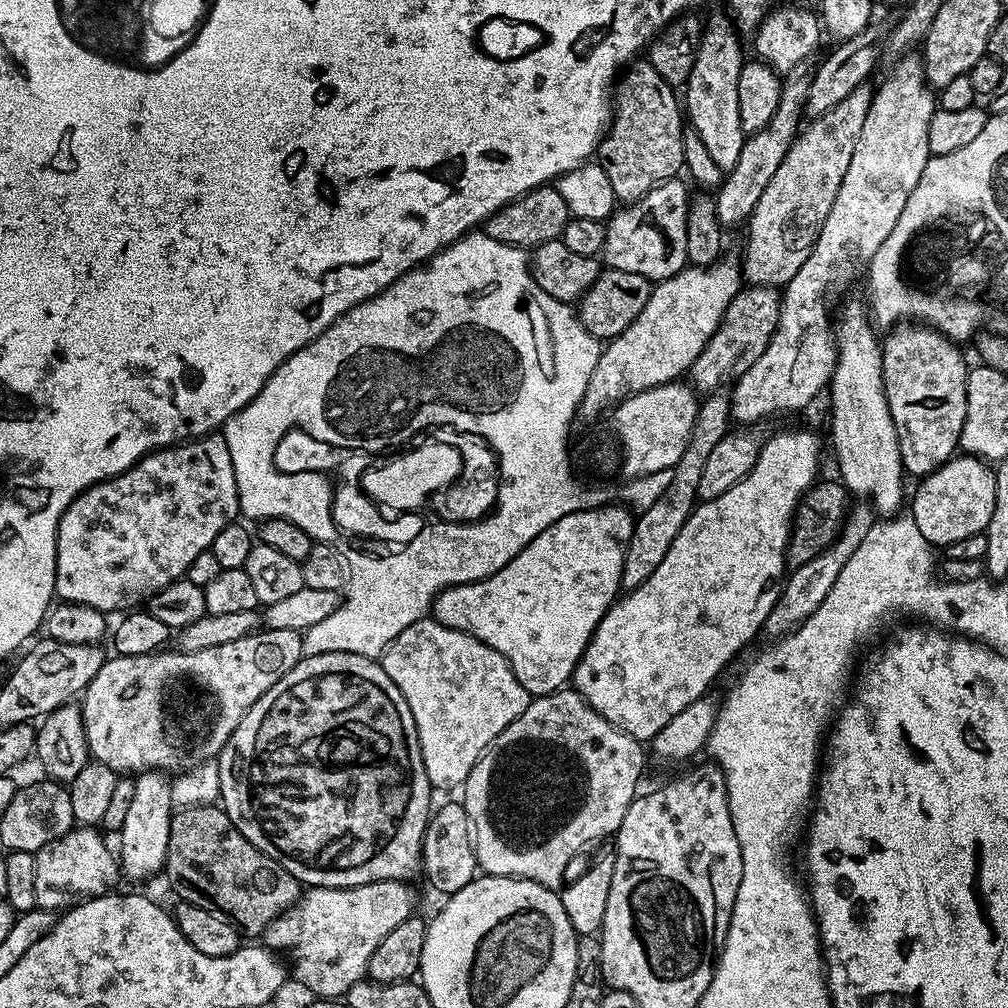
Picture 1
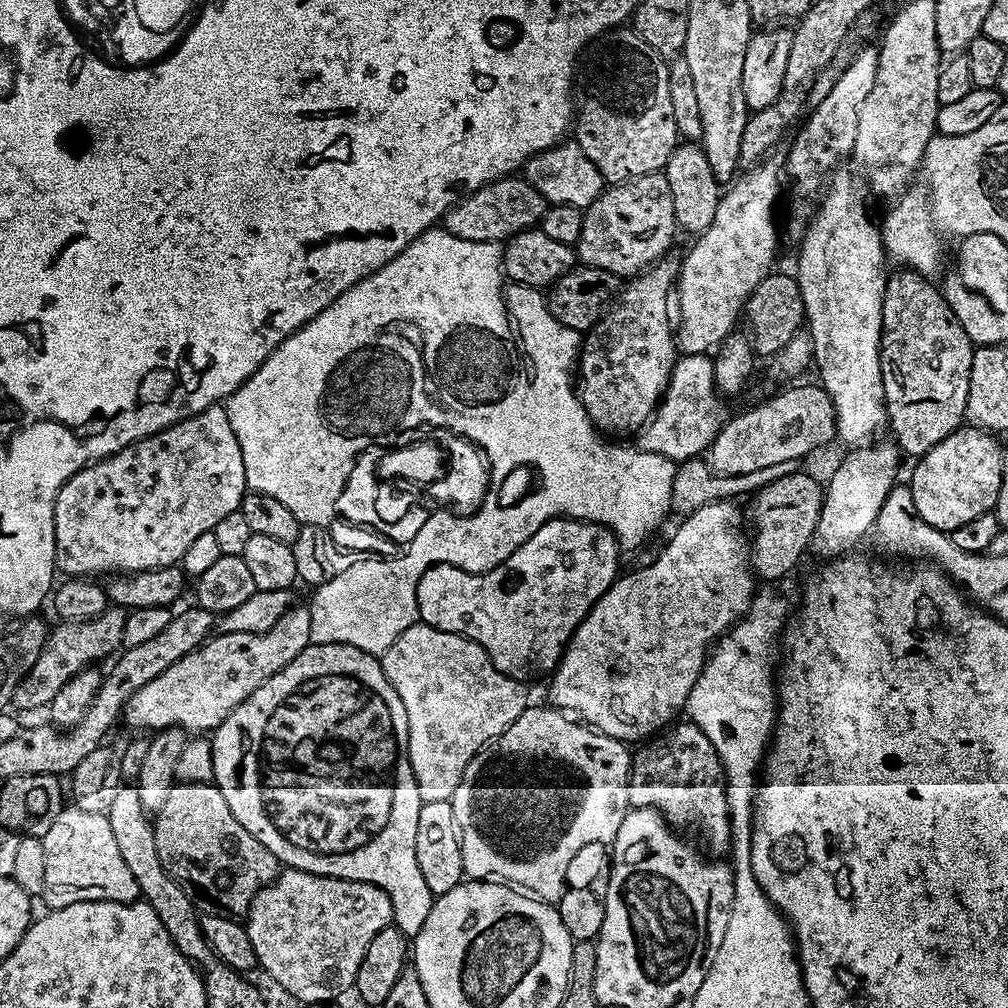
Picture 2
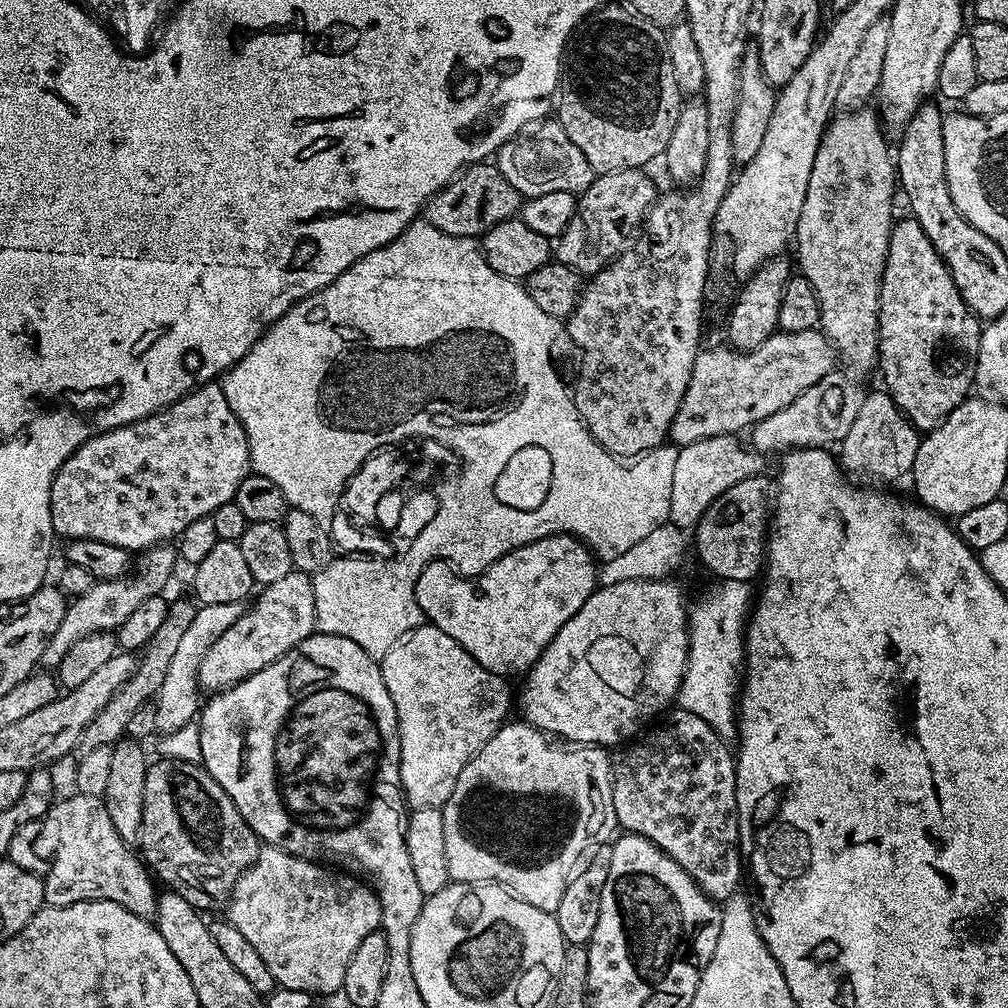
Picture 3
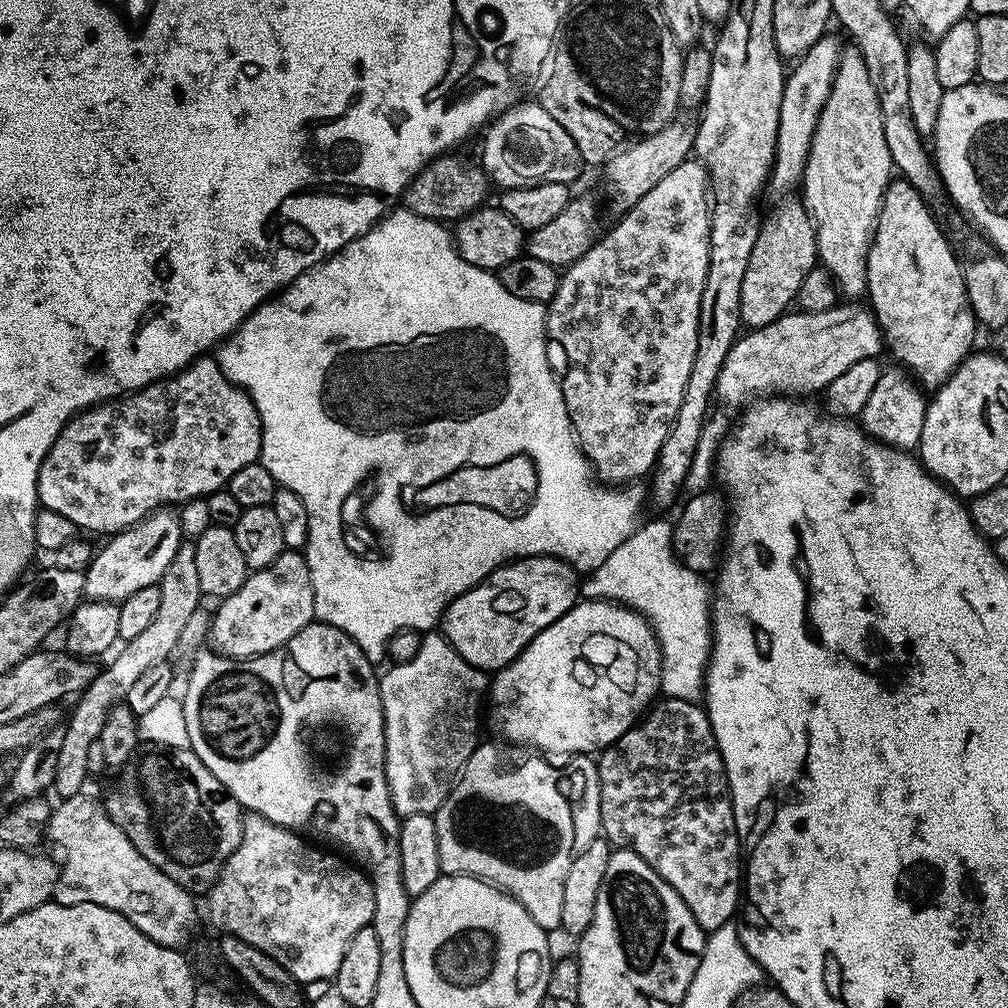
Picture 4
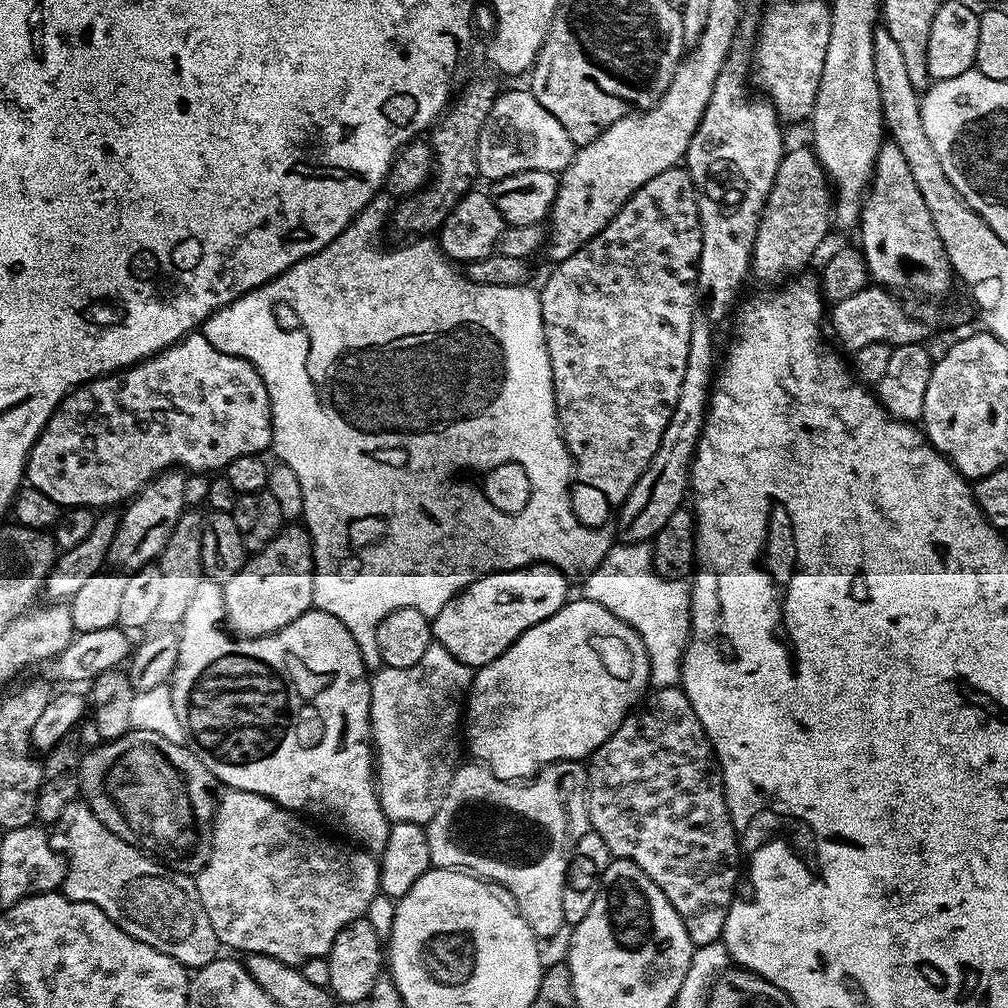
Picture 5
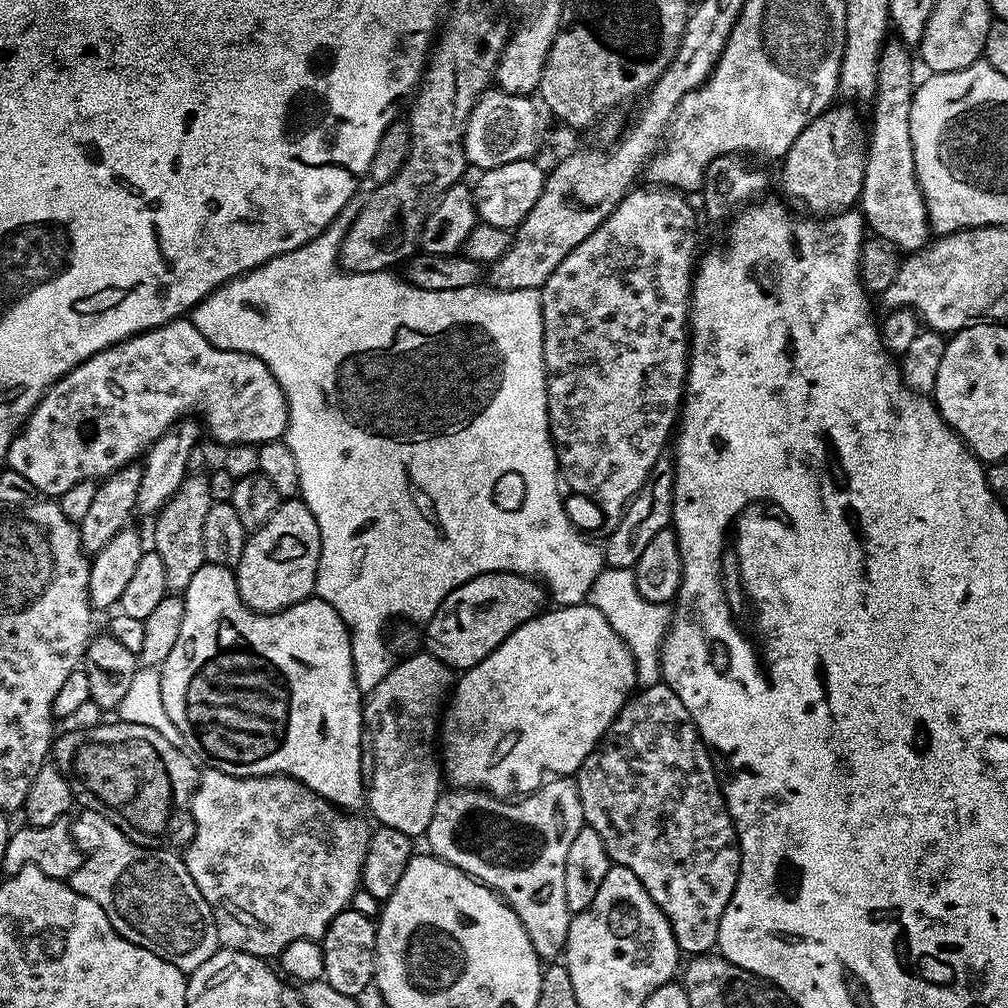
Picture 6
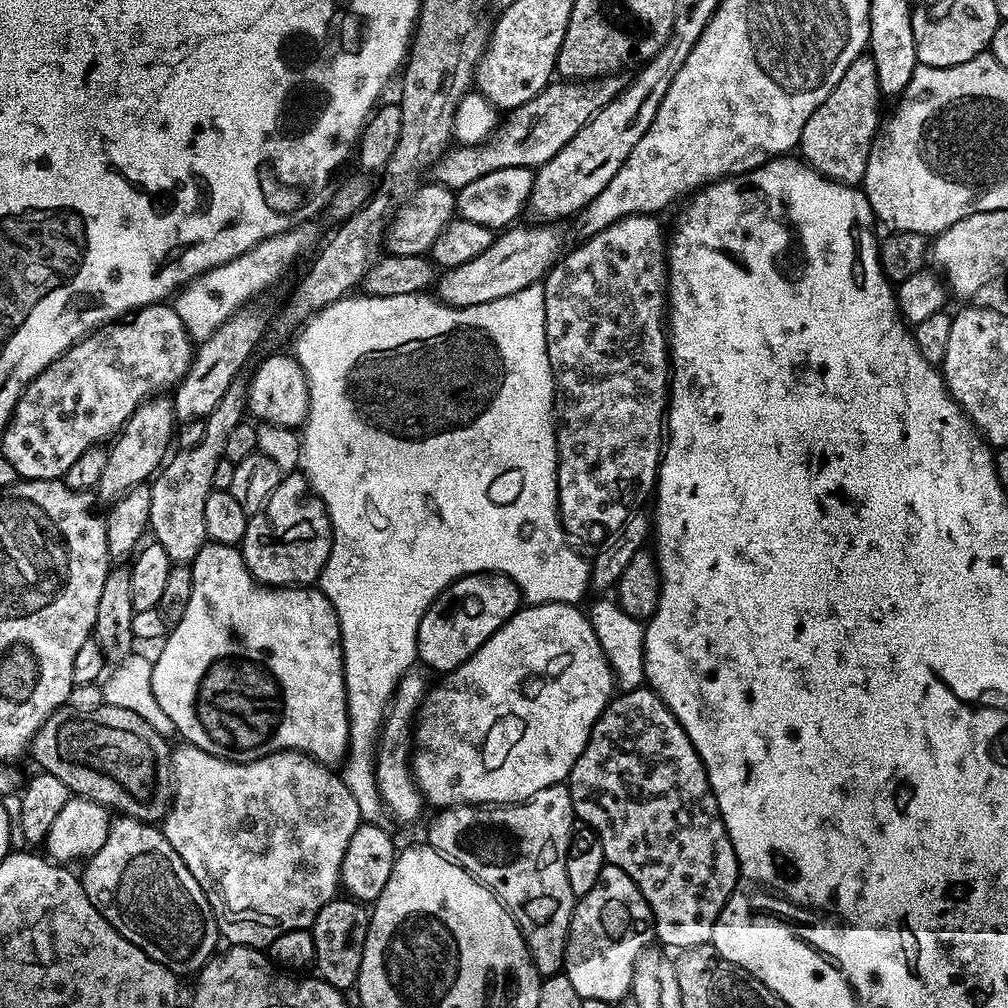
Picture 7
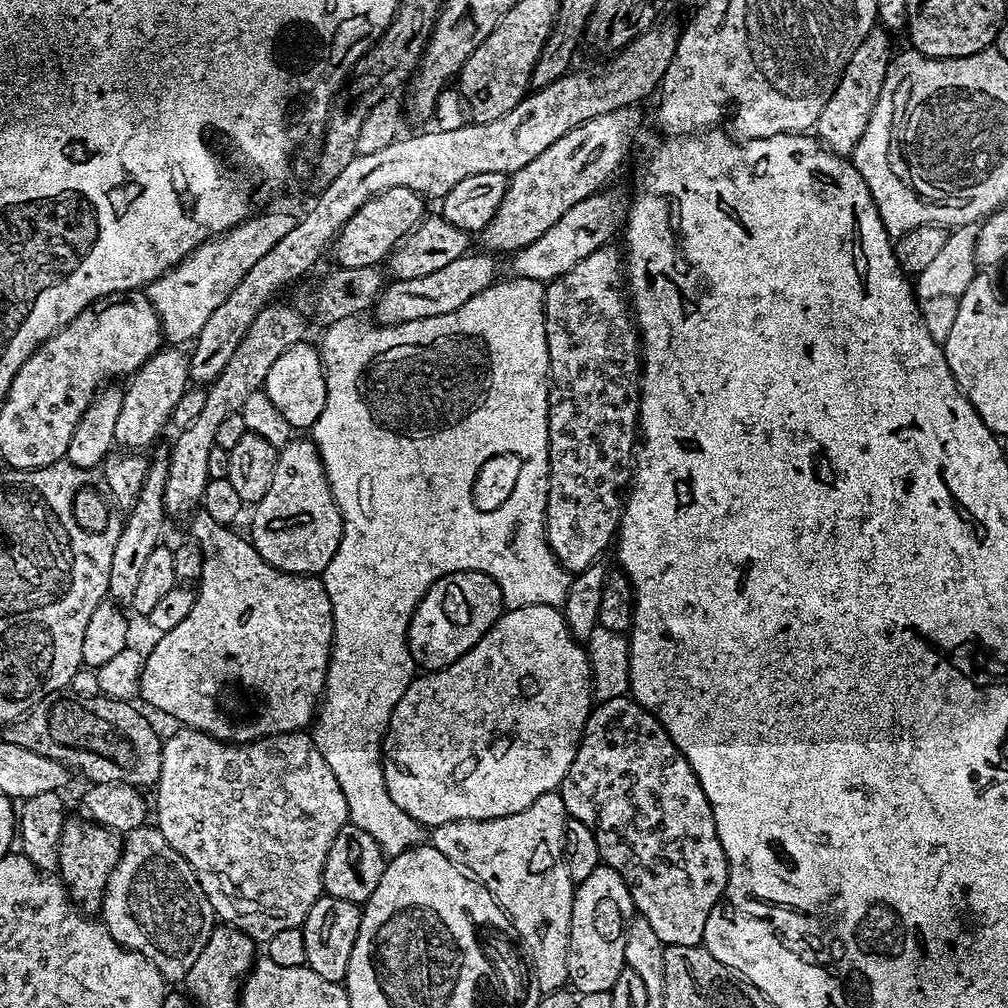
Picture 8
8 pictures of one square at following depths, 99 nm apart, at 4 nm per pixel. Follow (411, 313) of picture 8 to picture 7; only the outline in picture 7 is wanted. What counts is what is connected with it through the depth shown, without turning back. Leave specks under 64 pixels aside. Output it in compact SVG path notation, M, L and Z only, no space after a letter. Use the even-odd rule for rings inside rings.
M531 223L525 228L509 226L503 229L493 235L490 246L486 246L478 258L447 269L434 285L440 303L455 308L478 306L482 302L494 302L494 298L510 298L510 294L518 294L518 290L526 290L526 286L541 283L561 255L560 236L551 223Z

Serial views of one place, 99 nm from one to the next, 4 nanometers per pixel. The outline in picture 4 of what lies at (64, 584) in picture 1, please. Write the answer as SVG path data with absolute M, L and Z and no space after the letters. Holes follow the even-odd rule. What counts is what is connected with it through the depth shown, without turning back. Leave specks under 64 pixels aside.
M197 358L181 372L175 372L173 376L165 376L162 380L147 384L139 392L114 400L105 400L104 403L98 404L94 408L88 408L85 412L74 416L72 421L64 427L62 434L58 434L54 446L50 446L50 450L38 470L36 489L40 495L39 503L45 508L54 510L54 514L62 514L62 518L70 518L70 522L74 522L74 526L78 530L84 531L85 528L88 532L108 532L107 534L124 532L143 520L149 512L155 512L158 508L179 506L188 500L206 498L212 492L221 491L228 485L230 478L234 478L234 474L238 474L238 470L242 470L242 466L259 461L261 446L260 415L251 396L224 377L215 359Z

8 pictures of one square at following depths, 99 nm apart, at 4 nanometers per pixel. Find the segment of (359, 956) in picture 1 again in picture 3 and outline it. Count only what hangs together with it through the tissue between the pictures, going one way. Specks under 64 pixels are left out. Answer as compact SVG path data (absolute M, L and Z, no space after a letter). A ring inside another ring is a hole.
M264 846L261 847L255 862L240 875L238 882L232 887L232 896L226 905L226 918L231 924L238 926L238 931L246 937L246 942L250 942L250 946L254 946L254 950L258 950L262 962L266 962L270 974L274 974L277 985L281 989L287 990L289 993L306 991L312 993L313 997L325 998L332 991L343 989L346 966L350 966L350 958L354 958L354 950L358 950L358 945L361 944L362 938L366 938L366 934L375 932L380 928L380 900L365 881L347 871L333 870L315 860L291 856L289 852L281 848Z

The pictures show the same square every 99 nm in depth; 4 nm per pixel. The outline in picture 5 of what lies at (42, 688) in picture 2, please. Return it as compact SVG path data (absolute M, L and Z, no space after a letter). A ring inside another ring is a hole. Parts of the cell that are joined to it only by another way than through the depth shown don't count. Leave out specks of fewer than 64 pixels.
M165 470L156 476L152 481L143 488L139 493L127 501L126 507L119 513L119 524L117 533L114 534L113 544L109 548L107 563L115 566L120 570L135 570L145 568L146 565L159 561L162 550L166 546L166 538L174 530L178 518L186 510L184 502L184 482L186 476L180 470Z

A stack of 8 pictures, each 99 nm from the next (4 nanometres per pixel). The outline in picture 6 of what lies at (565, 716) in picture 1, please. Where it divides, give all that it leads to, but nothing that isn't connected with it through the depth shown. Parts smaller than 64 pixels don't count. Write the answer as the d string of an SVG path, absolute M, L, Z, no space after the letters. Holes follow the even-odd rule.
M552 778L523 798L501 798L483 790L445 791L430 818L426 841L432 847L431 855L475 876L499 893L518 914L537 956L541 961L552 962L563 953L568 937L566 854L570 842L574 842L574 834L583 827L582 802L575 783L568 778Z

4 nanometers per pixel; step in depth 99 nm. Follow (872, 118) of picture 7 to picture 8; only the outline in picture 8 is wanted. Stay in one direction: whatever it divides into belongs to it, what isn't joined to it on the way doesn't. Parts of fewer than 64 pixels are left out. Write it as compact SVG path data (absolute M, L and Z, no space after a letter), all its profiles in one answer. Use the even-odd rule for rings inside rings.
M877 26L862 42L858 42L858 50L850 54L850 62L846 62L846 70L834 94L830 94L826 106L822 106L822 114L816 119L814 132L820 143L842 157L851 157L858 146L866 122L870 122L870 114L878 102L878 94L882 94L882 82L886 82L888 65L894 55L894 47L887 35L889 33L883 27Z

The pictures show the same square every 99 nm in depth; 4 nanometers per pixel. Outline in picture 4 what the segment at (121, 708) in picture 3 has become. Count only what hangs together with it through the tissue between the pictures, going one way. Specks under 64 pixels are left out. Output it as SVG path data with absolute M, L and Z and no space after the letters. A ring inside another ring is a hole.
M184 542L181 543L180 549L178 550L178 554L174 554L174 562L170 562L170 567L166 569L166 574L162 574L162 578L159 582L159 590L162 594L162 599L160 599L159 605L158 605L158 614L154 618L154 622L150 622L150 626L146 626L146 630L142 630L142 634L138 634L138 638L130 638L127 640L127 642L123 645L124 649L121 650L120 653L117 654L116 657L113 658L112 661L109 662L108 665L105 666L105 668L101 667L99 671L97 671L96 677L92 679L90 683L88 683L87 688L84 689L83 692L79 693L78 699L80 700L76 704L76 709L72 712L72 717L67 720L66 723L63 725L63 732L65 734L65 737L62 739L62 748L60 751L58 751L58 758L57 758L57 765L54 769L54 780L52 782L52 788L54 789L54 792L57 792L57 797L63 798L66 796L79 796L81 793L85 791L84 788L84 779L88 778L90 776L90 773L87 768L87 758L89 757L89 747L92 745L92 743L95 742L95 740L100 739L100 735L102 734L102 726L106 726L106 718L110 714L110 710L112 708L115 708L117 704L124 702L127 698L127 695L130 694L130 688L142 676L142 674L148 670L150 670L151 667L154 667L156 664L162 664L165 663L169 658L168 655L173 655L173 653L176 652L176 643L178 642L178 638L182 638L182 629L186 626L186 622L190 622L190 617L193 616L194 610L198 610L202 607L202 593L200 590L200 587L198 586L198 558L196 557L196 546L195 543L192 542Z

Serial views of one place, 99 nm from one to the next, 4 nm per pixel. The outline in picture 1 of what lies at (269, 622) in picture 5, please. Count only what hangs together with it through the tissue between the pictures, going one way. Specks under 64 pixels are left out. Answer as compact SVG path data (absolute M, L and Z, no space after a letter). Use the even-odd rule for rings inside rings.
M257 630L251 636L238 638L238 642L226 642L226 646L210 646L210 650L198 650L197 652L182 652L179 650L161 650L154 652L150 656L117 656L105 659L102 670L94 674L94 678L88 683L87 688L82 693L79 701L81 714L84 716L85 738L88 743L88 755L95 763L105 764L113 769L117 774L139 774L141 772L151 772L159 770L165 774L179 774L189 772L191 768L196 768L207 760L216 760L220 751L226 746L230 734L238 726L238 722L282 678L293 666L304 656L302 650L301 633L294 630Z

